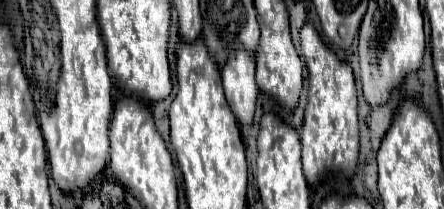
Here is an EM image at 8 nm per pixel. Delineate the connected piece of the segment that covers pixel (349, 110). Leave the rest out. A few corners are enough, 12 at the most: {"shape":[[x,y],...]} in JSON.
{"shape":[[312,23],[302,165],[308,183],[358,163],[358,93]]}

